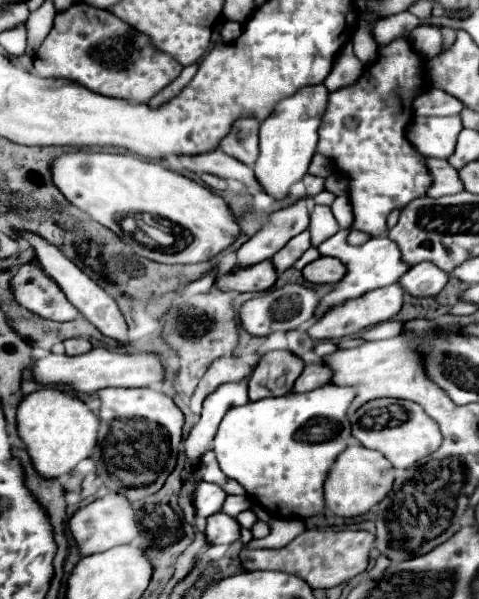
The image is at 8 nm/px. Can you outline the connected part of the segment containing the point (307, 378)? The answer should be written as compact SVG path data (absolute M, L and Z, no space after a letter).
M321 361L311 363L303 369L303 375L295 381L295 385L289 393L307 393L317 387L323 387L325 383L329 383L329 375L331 375L331 371Z

